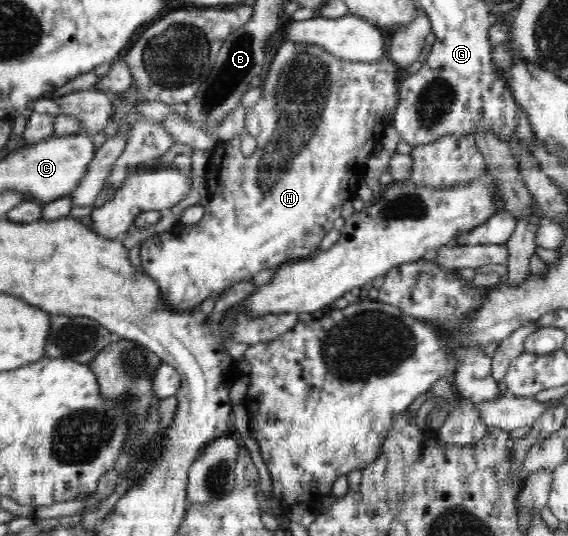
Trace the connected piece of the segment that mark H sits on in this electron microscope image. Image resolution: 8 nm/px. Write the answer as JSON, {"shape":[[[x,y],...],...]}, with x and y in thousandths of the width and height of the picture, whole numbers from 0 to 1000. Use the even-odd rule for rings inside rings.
{"shape":[[[498,78],[495,82],[482,104],[482,112],[479,112],[465,155],[458,157],[460,183],[444,201],[433,201],[423,211],[433,228],[433,246],[444,257],[449,257],[449,265],[452,265],[451,280],[433,293],[426,284],[428,278],[423,278],[426,259],[421,252],[400,263],[380,265],[370,284],[371,291],[361,317],[361,334],[370,366],[366,366],[368,377],[361,384],[356,410],[340,420],[324,418],[317,435],[306,435],[303,425],[299,425],[299,429],[292,429],[285,437],[271,437],[271,440],[257,446],[248,455],[246,483],[250,485],[250,504],[278,524],[278,543],[282,543],[282,554],[285,554],[292,573],[303,573],[303,576],[342,576],[352,571],[368,552],[384,554],[394,541],[412,534],[417,526],[444,522],[444,517],[458,504],[489,500],[509,485],[540,483],[562,468],[565,448],[581,429],[588,427],[588,410],[595,410],[600,403],[602,381],[609,373],[620,373],[625,366],[636,326],[641,325],[639,312],[648,295],[655,293],[662,271],[673,261],[673,248],[678,243],[680,229],[688,235],[692,231],[694,213],[702,188],[701,134],[702,123],[680,108],[680,104],[655,118],[616,116],[586,104],[563,86],[516,82],[514,78]]]}

